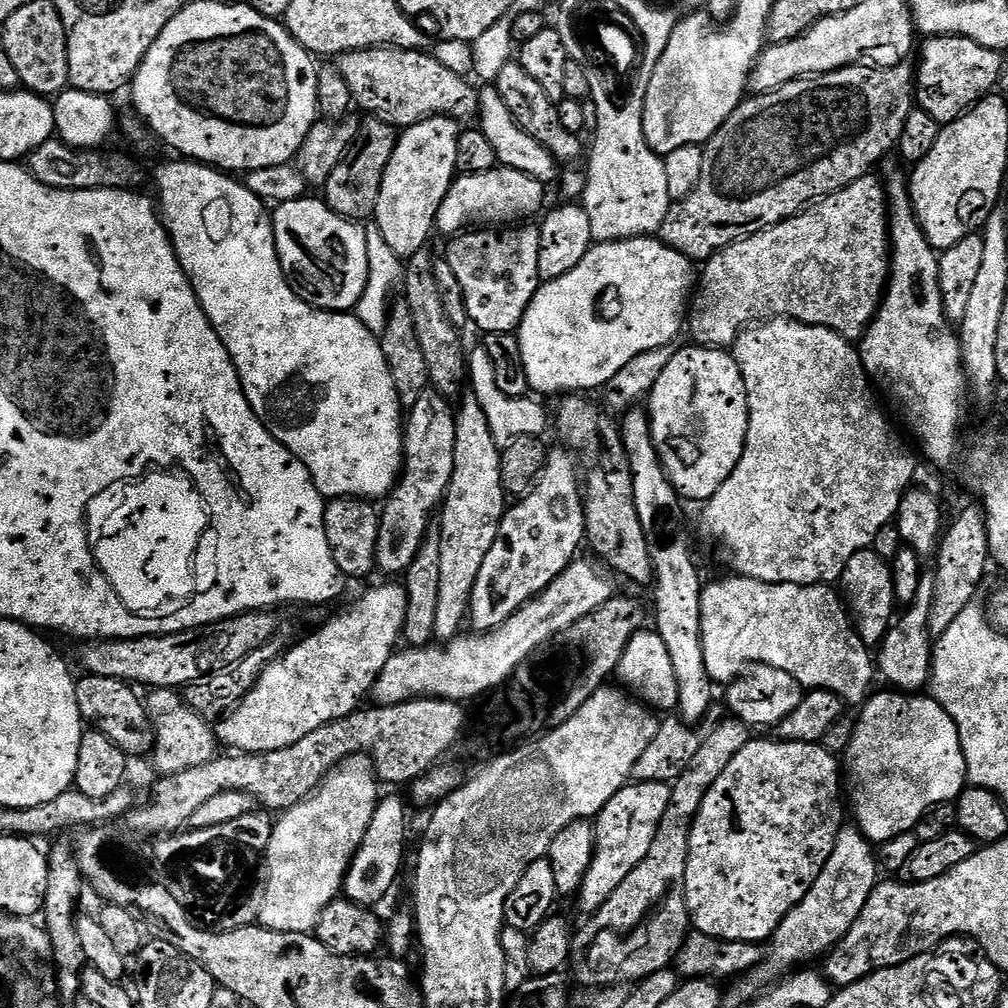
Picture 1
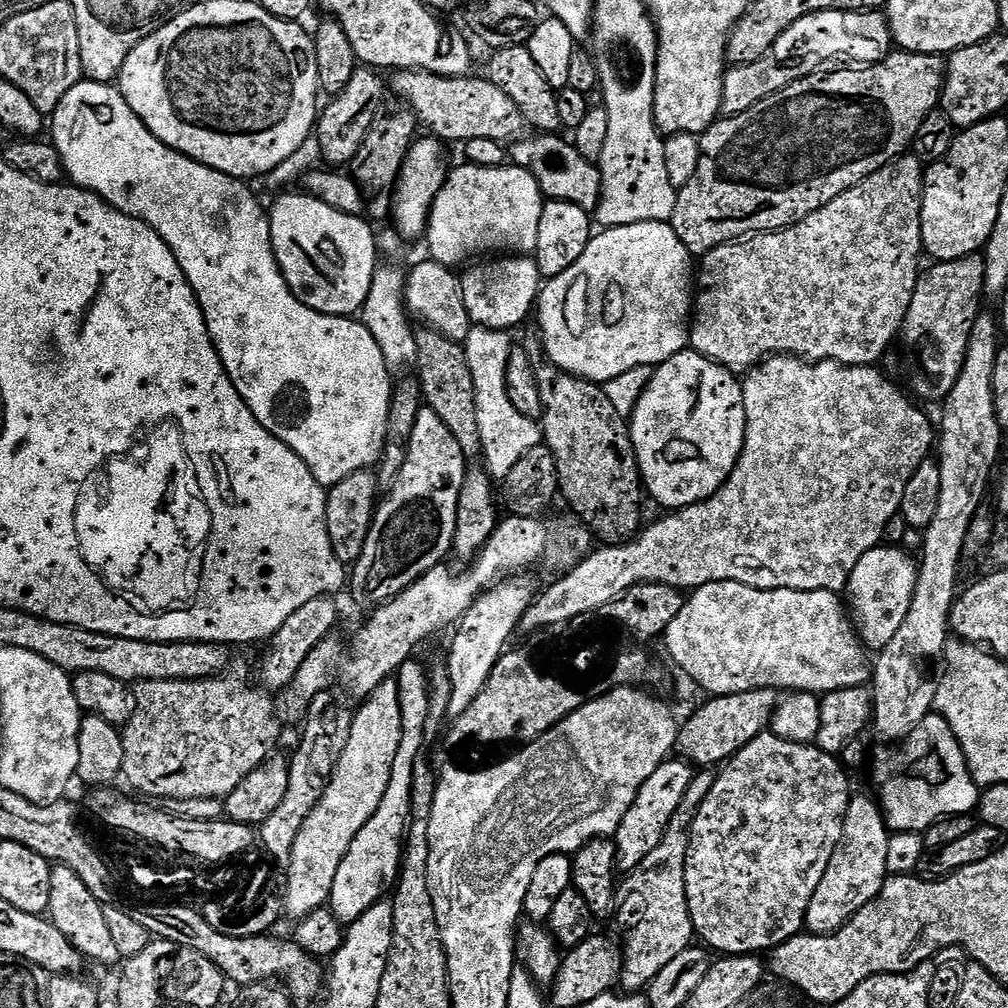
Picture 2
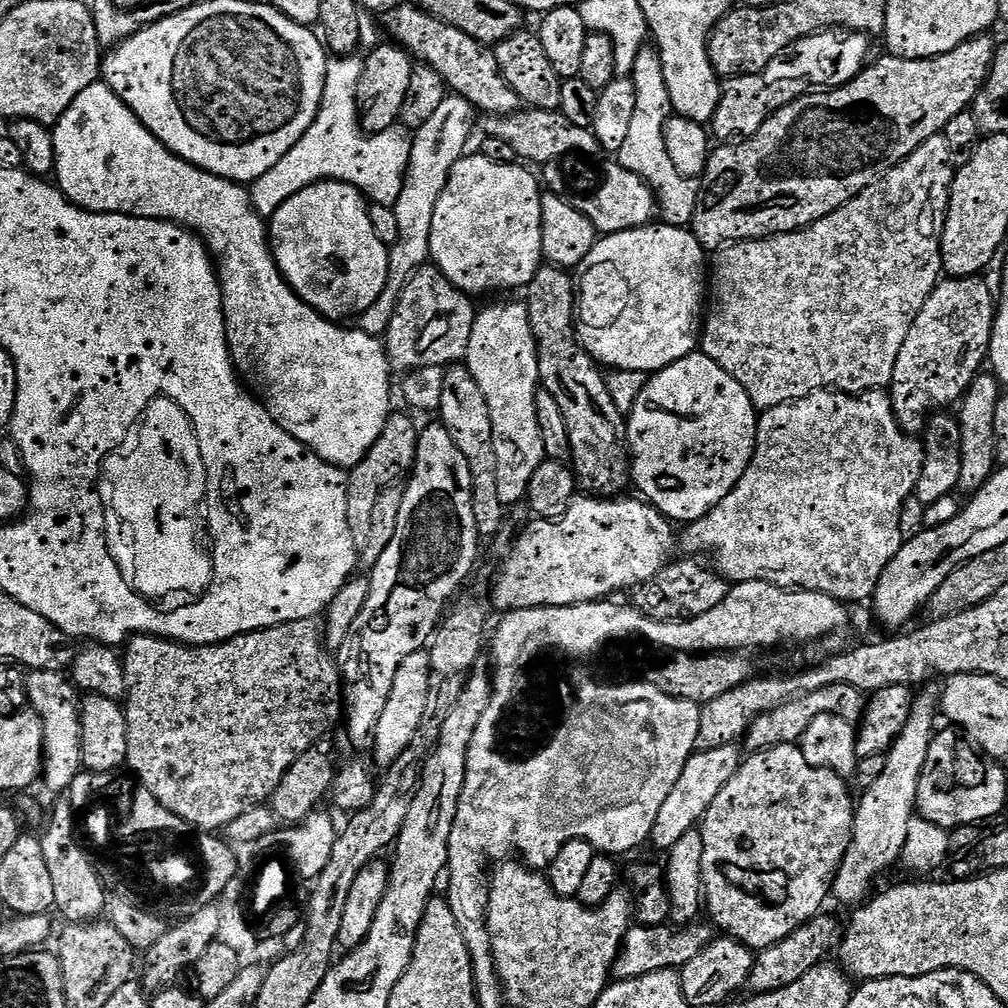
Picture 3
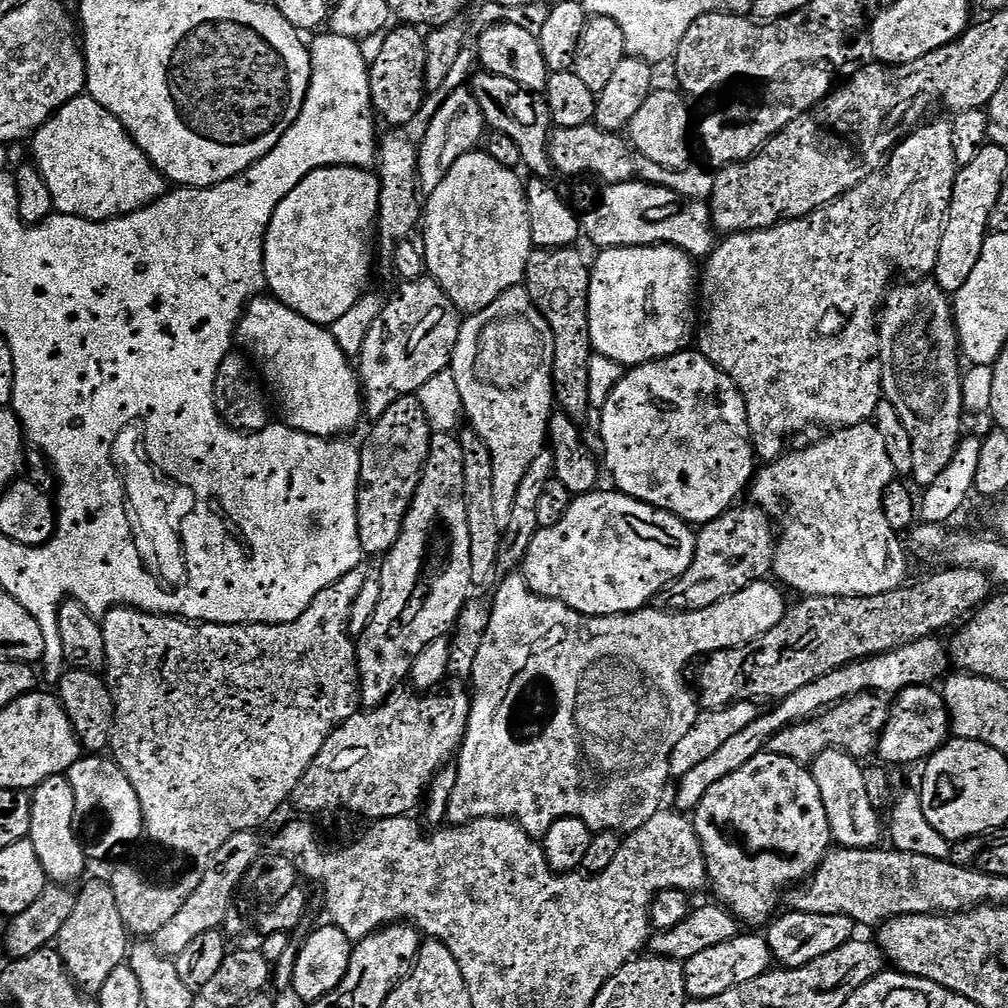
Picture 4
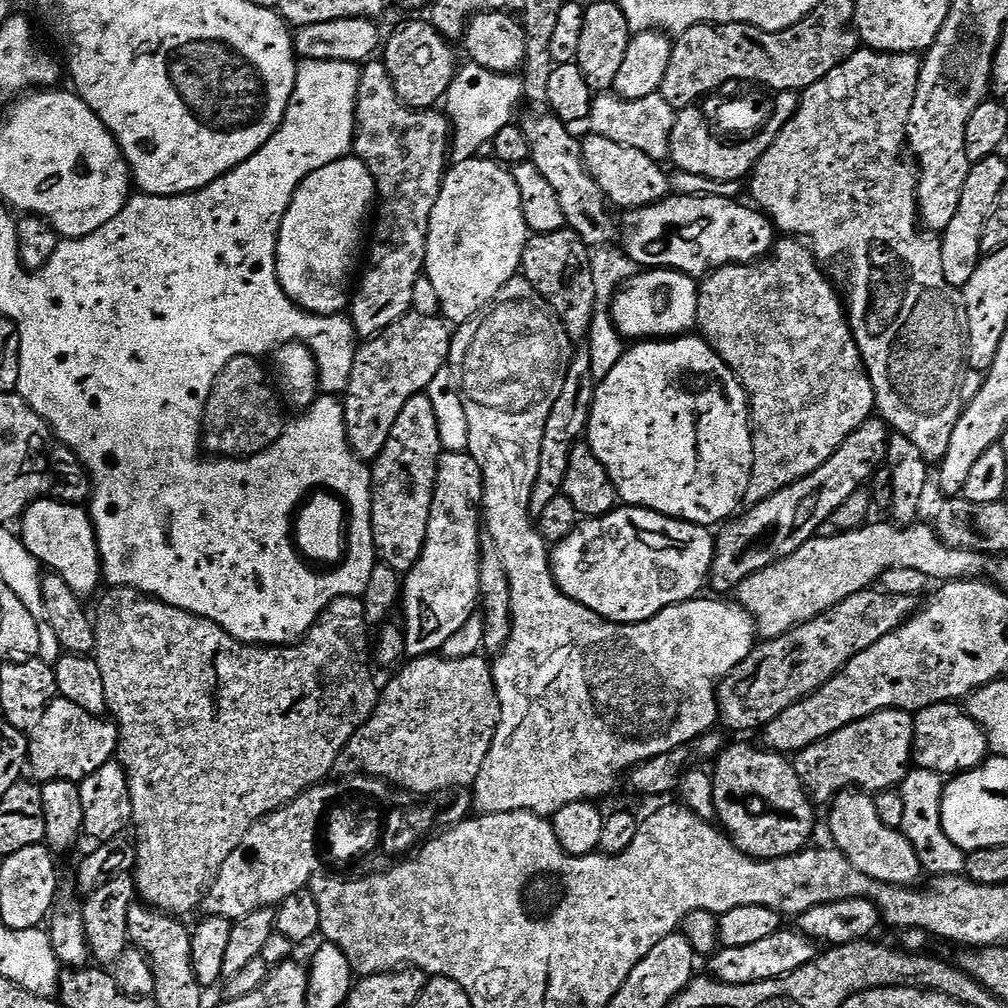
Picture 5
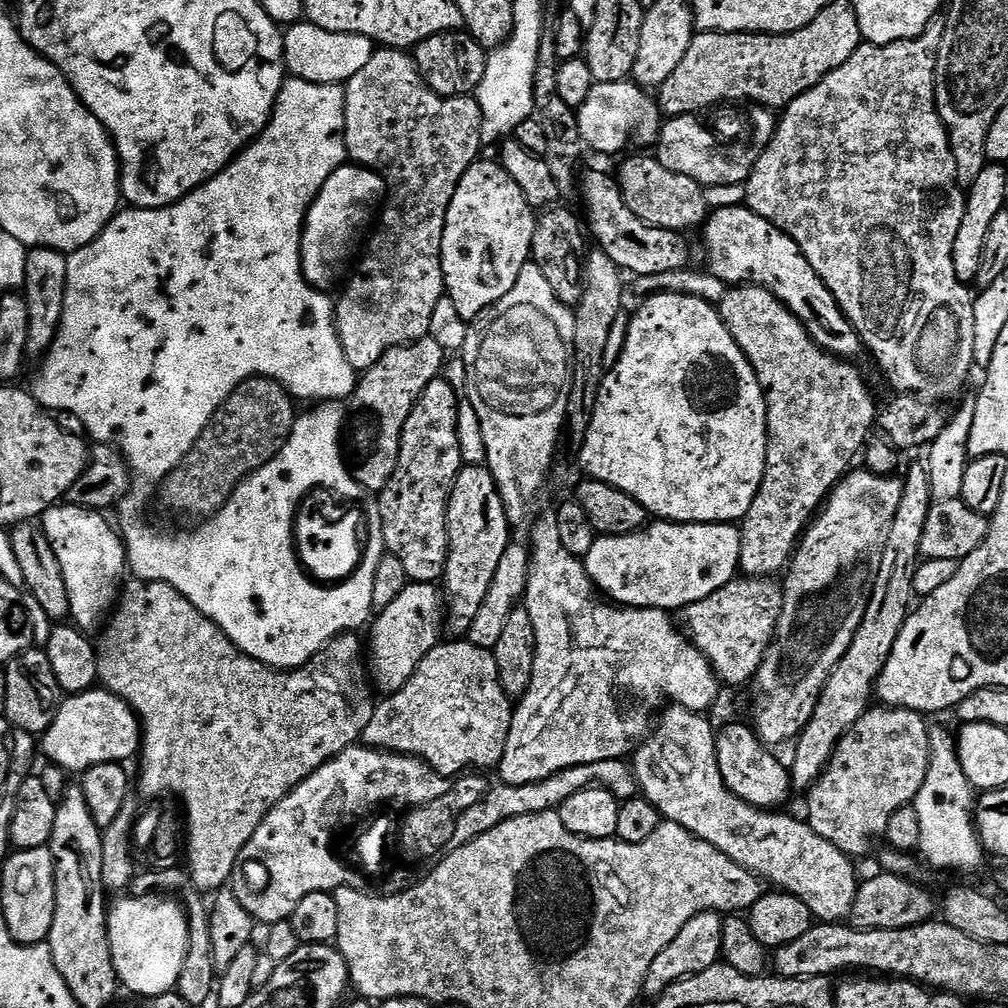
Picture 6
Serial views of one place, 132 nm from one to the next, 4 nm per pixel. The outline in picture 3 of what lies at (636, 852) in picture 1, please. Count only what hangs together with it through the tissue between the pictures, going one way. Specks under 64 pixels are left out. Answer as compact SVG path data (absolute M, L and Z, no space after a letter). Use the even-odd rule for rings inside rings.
M735 743L718 746L716 749L706 749L704 751L696 750L692 757L686 762L678 782L670 790L670 794L658 810L656 820L653 822L652 832L650 835L650 844L663 850L671 850L674 842L686 834L686 830L697 827L703 821L706 810L714 798L734 778L742 763L742 755Z

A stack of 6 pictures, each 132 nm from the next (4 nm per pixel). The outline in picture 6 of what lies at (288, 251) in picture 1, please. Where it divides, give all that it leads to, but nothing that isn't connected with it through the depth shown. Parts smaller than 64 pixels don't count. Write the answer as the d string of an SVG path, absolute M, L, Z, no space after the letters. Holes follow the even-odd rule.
M345 162L338 170L334 170L334 174L330 174L330 178L326 178L320 192L308 208L304 219L304 233L300 235L300 262L308 284L319 291L331 293L332 287L336 283L339 285L349 275L348 263L352 260L352 251L355 250L356 243L359 242L360 235L368 224L368 208L379 209L385 199L386 189L382 178L372 169L359 164Z

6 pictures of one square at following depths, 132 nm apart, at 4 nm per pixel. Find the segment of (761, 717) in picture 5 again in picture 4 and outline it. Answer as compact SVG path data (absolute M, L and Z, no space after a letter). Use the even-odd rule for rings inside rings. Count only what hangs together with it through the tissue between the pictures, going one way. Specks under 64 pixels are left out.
M951 566L940 571L944 572L936 572L933 576L918 581L913 588L903 586L890 593L878 594L877 597L809 596L801 599L801 604L796 604L793 608L791 605L785 611L782 622L778 622L774 630L762 634L757 640L751 640L741 648L727 648L711 653L703 661L705 664L700 672L700 692L698 688L699 707L718 711L740 701L785 700L790 694L794 694L794 690L802 690L802 686L810 686L810 682L834 670L854 664L858 660L867 660L870 656L880 656L883 652L904 648L915 640L935 637L940 634L936 632L950 627L951 624L959 625L965 617L987 604L993 595L994 581L987 572L977 568Z

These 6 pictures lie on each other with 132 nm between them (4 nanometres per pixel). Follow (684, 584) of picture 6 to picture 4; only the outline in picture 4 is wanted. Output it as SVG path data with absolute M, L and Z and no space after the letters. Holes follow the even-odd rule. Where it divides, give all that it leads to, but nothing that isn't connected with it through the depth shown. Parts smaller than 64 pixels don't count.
M619 490L611 491L575 497L558 526L537 530L522 565L532 592L560 600L586 616L625 615L649 607L660 591L690 570L696 554L693 525Z

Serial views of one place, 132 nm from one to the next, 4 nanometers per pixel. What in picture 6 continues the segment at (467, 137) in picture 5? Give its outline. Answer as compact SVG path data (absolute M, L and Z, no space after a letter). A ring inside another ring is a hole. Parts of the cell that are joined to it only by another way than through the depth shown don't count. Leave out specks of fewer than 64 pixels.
M524 34L509 35L506 43L488 52L486 73L474 93L482 114L480 138L483 145L499 143L511 135L519 123L535 115L533 78L538 66L540 44L541 38L524 38Z

